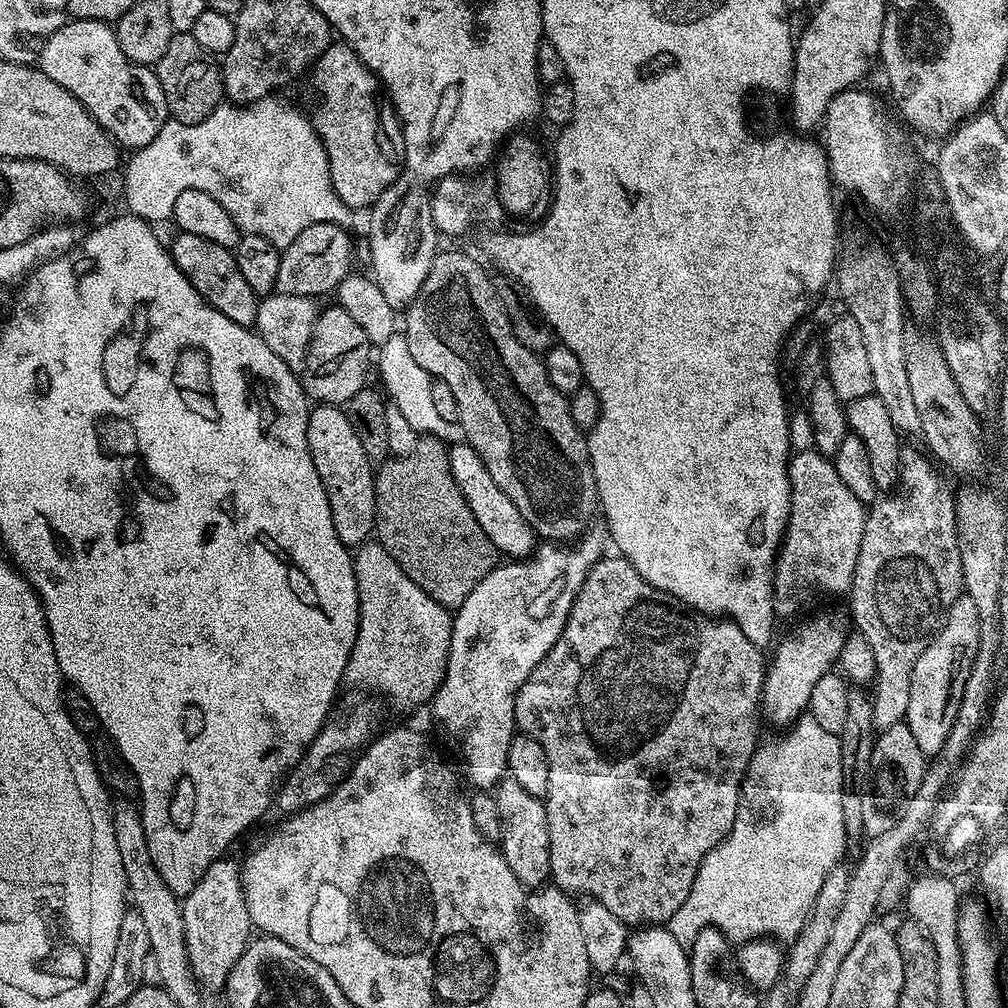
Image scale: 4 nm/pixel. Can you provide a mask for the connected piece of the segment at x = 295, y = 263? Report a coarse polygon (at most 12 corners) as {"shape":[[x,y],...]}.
{"shape":[[306,226],[280,253],[276,292],[321,298],[353,271],[354,236]]}

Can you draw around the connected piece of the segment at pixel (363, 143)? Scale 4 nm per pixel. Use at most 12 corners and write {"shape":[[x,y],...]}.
{"shape":[[350,44],[311,65],[312,127],[353,210],[401,179],[404,128]]}

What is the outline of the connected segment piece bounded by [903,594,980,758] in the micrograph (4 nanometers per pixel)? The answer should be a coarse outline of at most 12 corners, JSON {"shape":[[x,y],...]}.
{"shape":[[967,594],[910,674],[903,723],[939,756],[979,641]]}

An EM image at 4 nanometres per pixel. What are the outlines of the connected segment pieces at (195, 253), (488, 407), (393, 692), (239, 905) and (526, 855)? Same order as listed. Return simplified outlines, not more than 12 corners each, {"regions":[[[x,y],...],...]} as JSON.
{"regions":[[[177,231],[178,270],[230,322],[252,328],[260,300],[233,249]],[[464,252],[403,313],[463,439],[537,537],[598,500],[568,397]],[[380,543],[354,552],[347,683],[431,701],[453,613]],[[215,860],[180,906],[192,975],[223,989],[254,932],[241,865]],[[494,788],[500,853],[529,890],[550,880],[544,800]]]}

